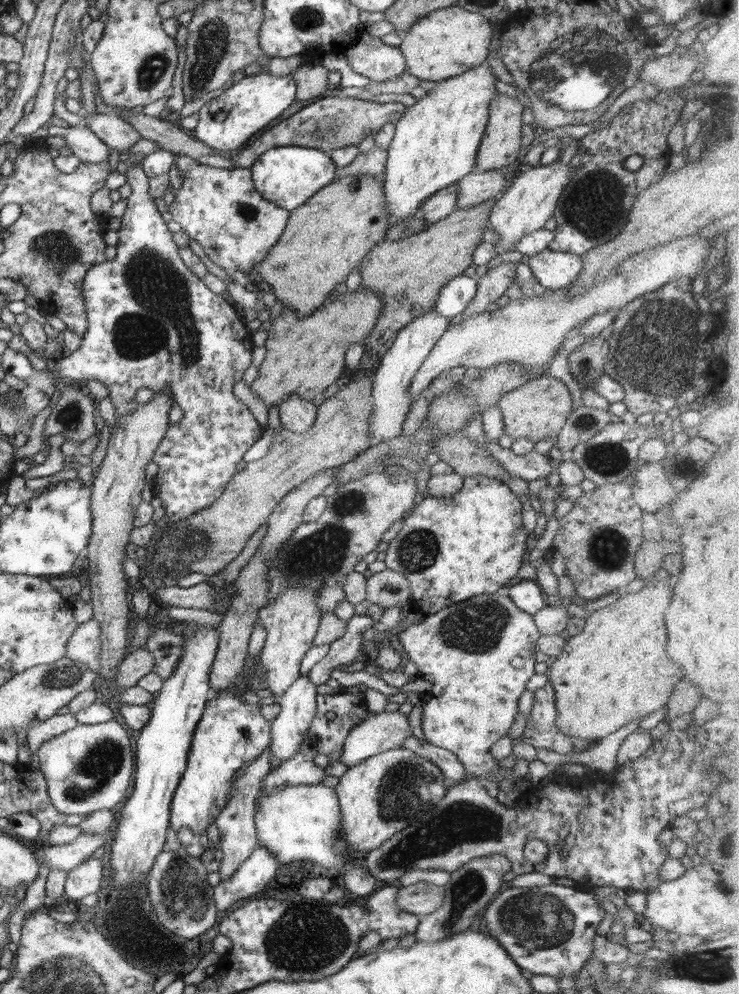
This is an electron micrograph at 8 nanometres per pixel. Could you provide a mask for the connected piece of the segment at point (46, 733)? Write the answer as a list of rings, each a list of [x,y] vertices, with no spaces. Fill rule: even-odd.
[[[72,713],[57,714],[30,728],[27,734],[29,750],[31,753],[30,757],[32,758],[30,766],[38,768],[38,756],[36,756],[36,753],[38,753],[40,744],[54,738],[54,736],[72,730],[77,723],[76,717]]]

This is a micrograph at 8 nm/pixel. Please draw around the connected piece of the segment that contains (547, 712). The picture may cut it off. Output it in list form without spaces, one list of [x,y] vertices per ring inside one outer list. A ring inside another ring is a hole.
[[[548,682],[534,694],[535,700],[527,718],[527,725],[522,733],[522,741],[534,746],[536,750],[554,750],[560,754],[572,754],[588,749],[594,741],[568,736],[556,727],[558,716],[555,704],[555,691]]]

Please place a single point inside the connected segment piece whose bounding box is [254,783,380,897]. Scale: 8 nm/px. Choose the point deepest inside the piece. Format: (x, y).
(302, 822)

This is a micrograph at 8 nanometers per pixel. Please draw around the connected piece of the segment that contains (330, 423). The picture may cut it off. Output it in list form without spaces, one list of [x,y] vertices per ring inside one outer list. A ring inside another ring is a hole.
[[[368,376],[356,378],[354,381],[344,381],[341,388],[330,397],[324,399],[317,408],[316,421],[308,430],[302,433],[282,430],[274,433],[272,444],[268,453],[262,458],[246,463],[244,471],[238,471],[232,475],[228,481],[222,495],[200,511],[186,517],[180,521],[174,521],[164,528],[158,528],[159,534],[152,536],[149,545],[145,547],[146,554],[142,558],[136,558],[135,562],[139,565],[141,576],[151,576],[156,578],[171,577],[179,580],[191,573],[207,575],[211,579],[220,575],[228,564],[241,554],[246,542],[262,524],[268,522],[267,518],[272,514],[276,505],[282,497],[286,496],[291,490],[306,482],[308,478],[320,474],[328,468],[336,468],[350,462],[362,450],[370,448],[370,416],[373,412],[372,400],[373,379]]]

